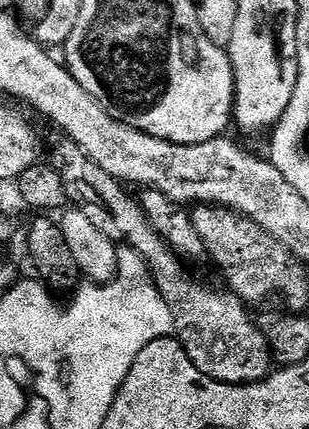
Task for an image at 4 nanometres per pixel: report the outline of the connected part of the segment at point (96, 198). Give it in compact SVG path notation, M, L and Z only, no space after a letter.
M62 139L51 151L48 161L63 179L69 200L76 208L84 211L84 215L88 215L97 229L108 235L108 239L136 251L144 259L154 278L154 285L172 311L174 333L188 359L196 363L200 372L208 375L208 379L229 385L252 385L270 376L270 345L252 313L250 317L248 305L226 287L213 289L208 282L197 281L190 274L191 266L171 249L167 241L160 239L142 210L139 198L135 194L133 197L123 182L108 175L108 171L104 171L96 159L92 159L75 141L69 139Z

